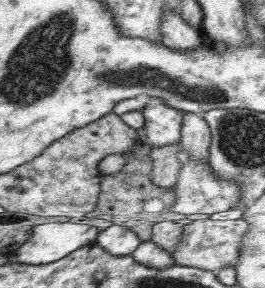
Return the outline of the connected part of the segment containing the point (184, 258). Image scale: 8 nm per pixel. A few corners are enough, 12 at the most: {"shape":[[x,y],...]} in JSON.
{"shape":[[246,220],[190,221],[174,264],[217,272],[236,266]]}

